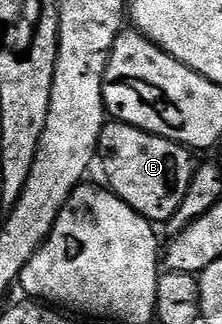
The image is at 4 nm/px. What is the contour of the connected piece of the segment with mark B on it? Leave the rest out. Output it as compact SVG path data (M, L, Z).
M117 122L107 123L103 127L102 136L98 139L98 156L100 164L102 160L103 170L106 171L105 183L109 191L151 222L168 221L172 218L172 214L176 214L176 210L180 210L180 202L184 202L184 194L188 194L188 186L196 171L196 163L194 164L193 158L190 157L193 156L191 149L178 144L175 140Z

